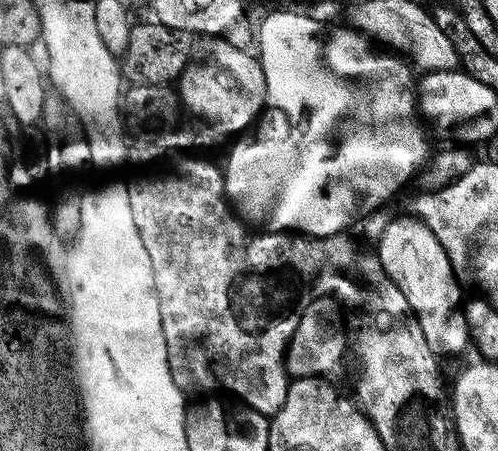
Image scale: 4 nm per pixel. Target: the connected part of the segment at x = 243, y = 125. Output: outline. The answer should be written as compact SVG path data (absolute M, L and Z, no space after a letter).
M221 40L211 43L210 51L199 62L191 61L177 79L176 89L181 105L190 109L195 119L211 122L223 135L238 136L249 131L267 107L264 68L249 49L241 50Z

